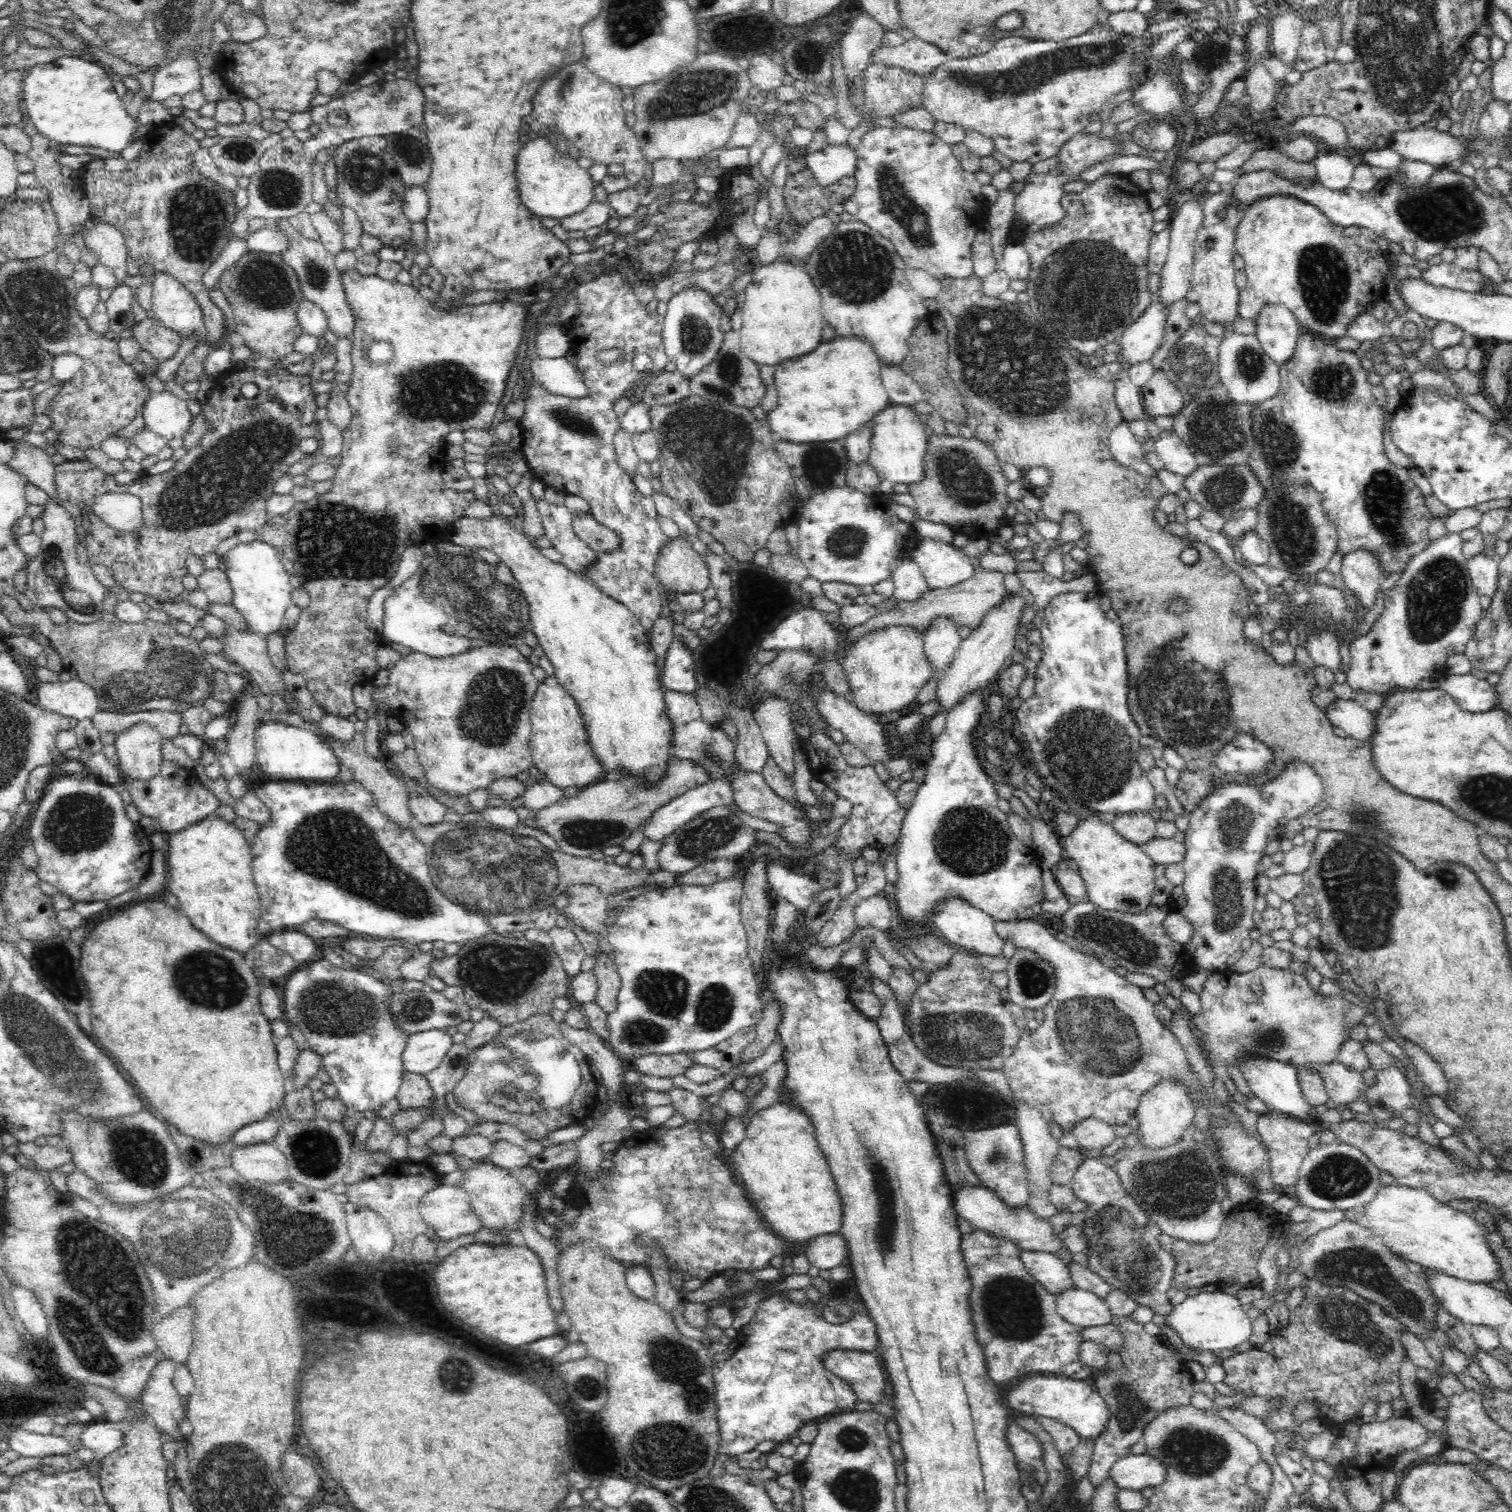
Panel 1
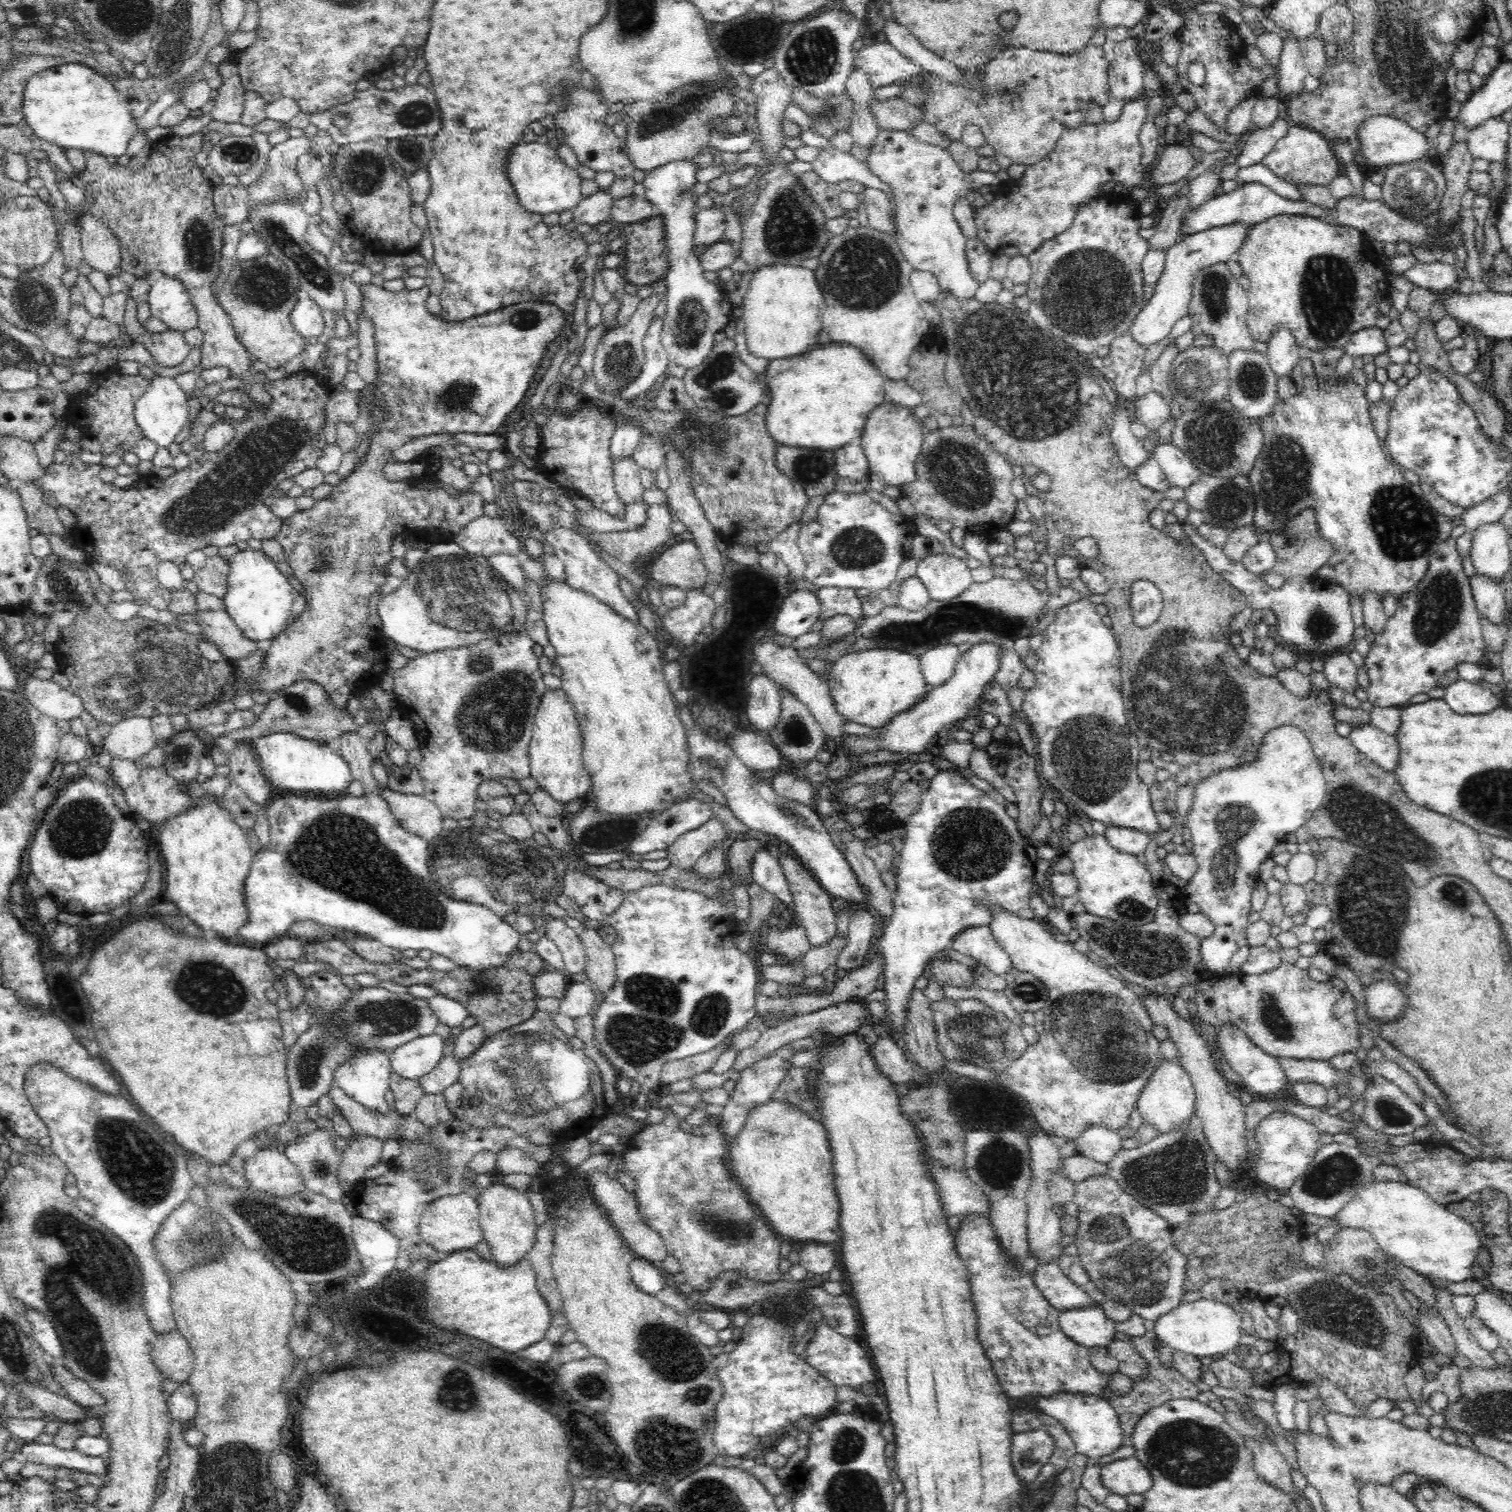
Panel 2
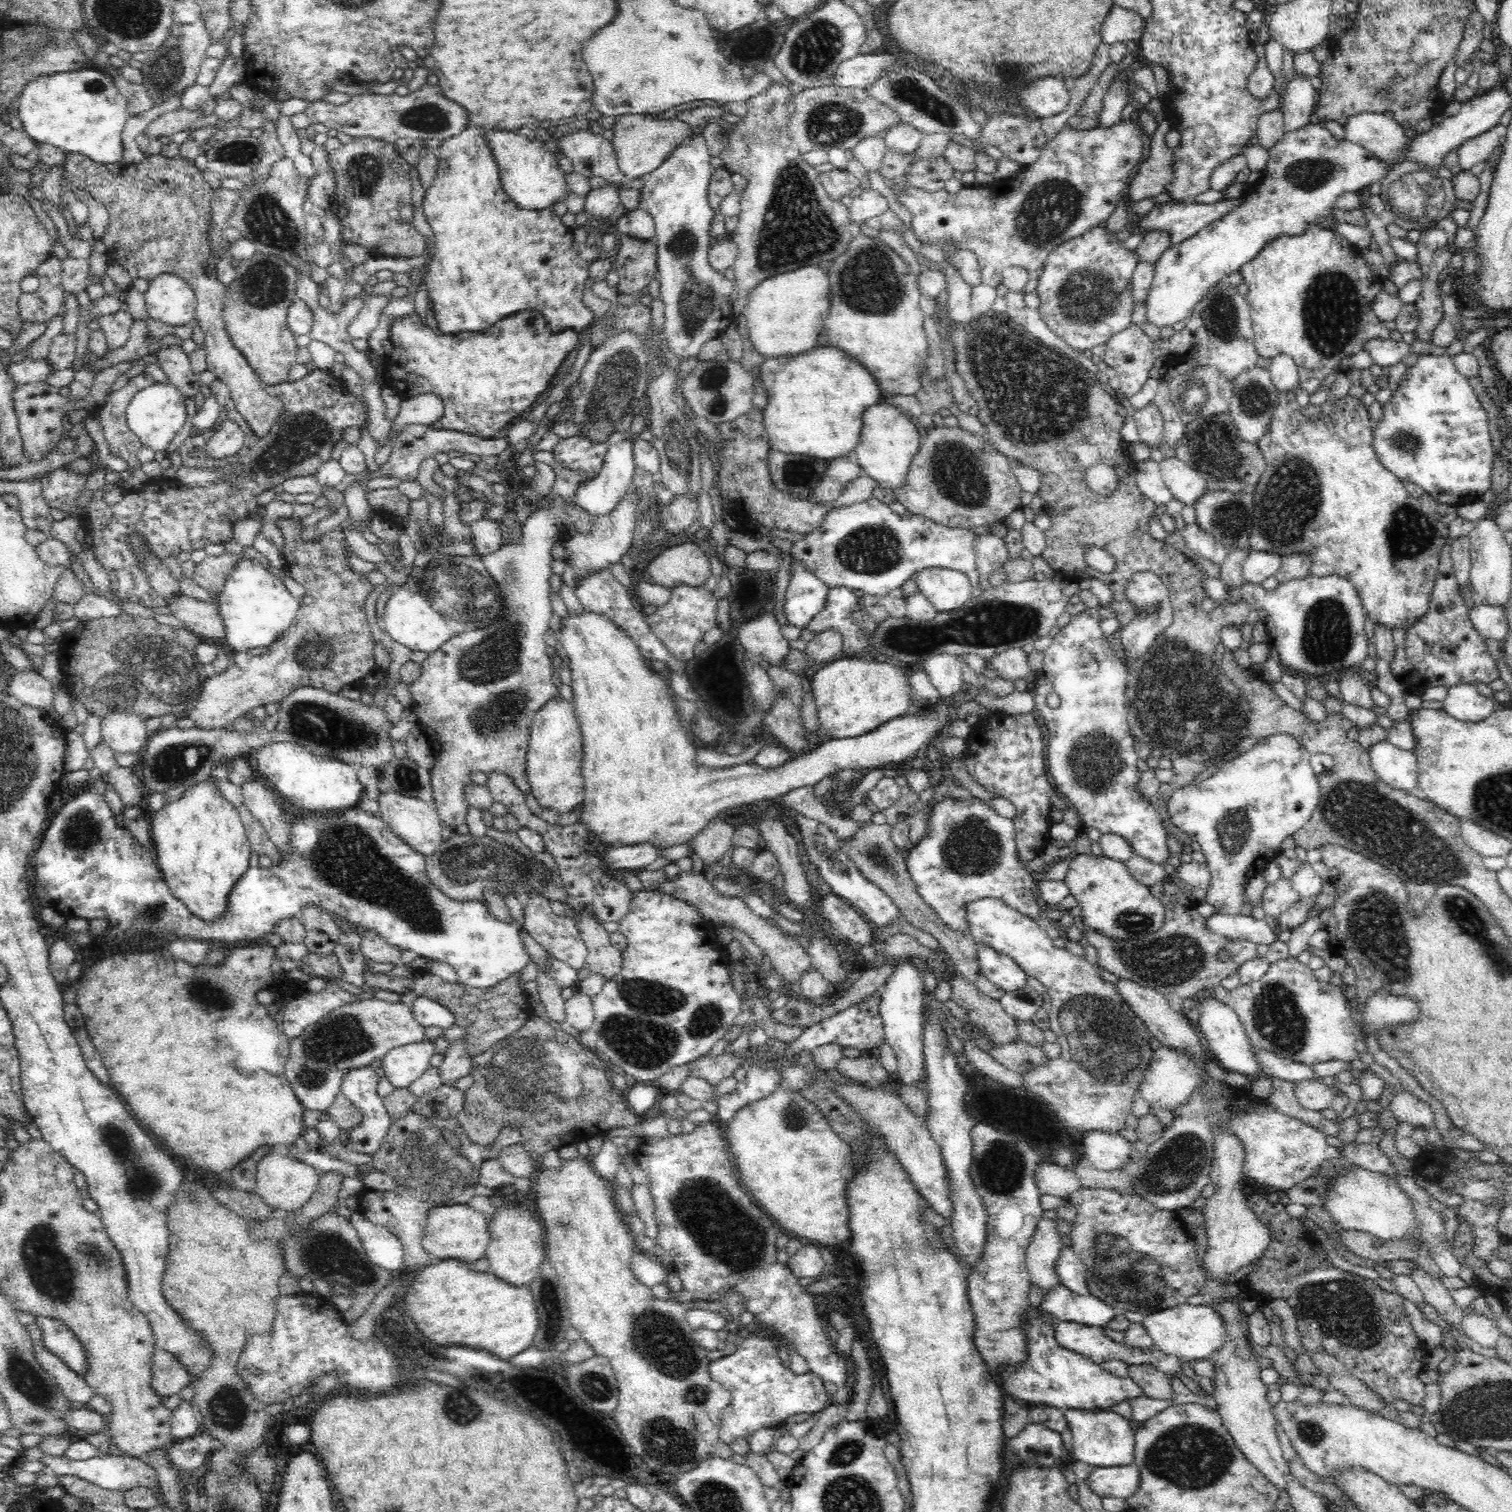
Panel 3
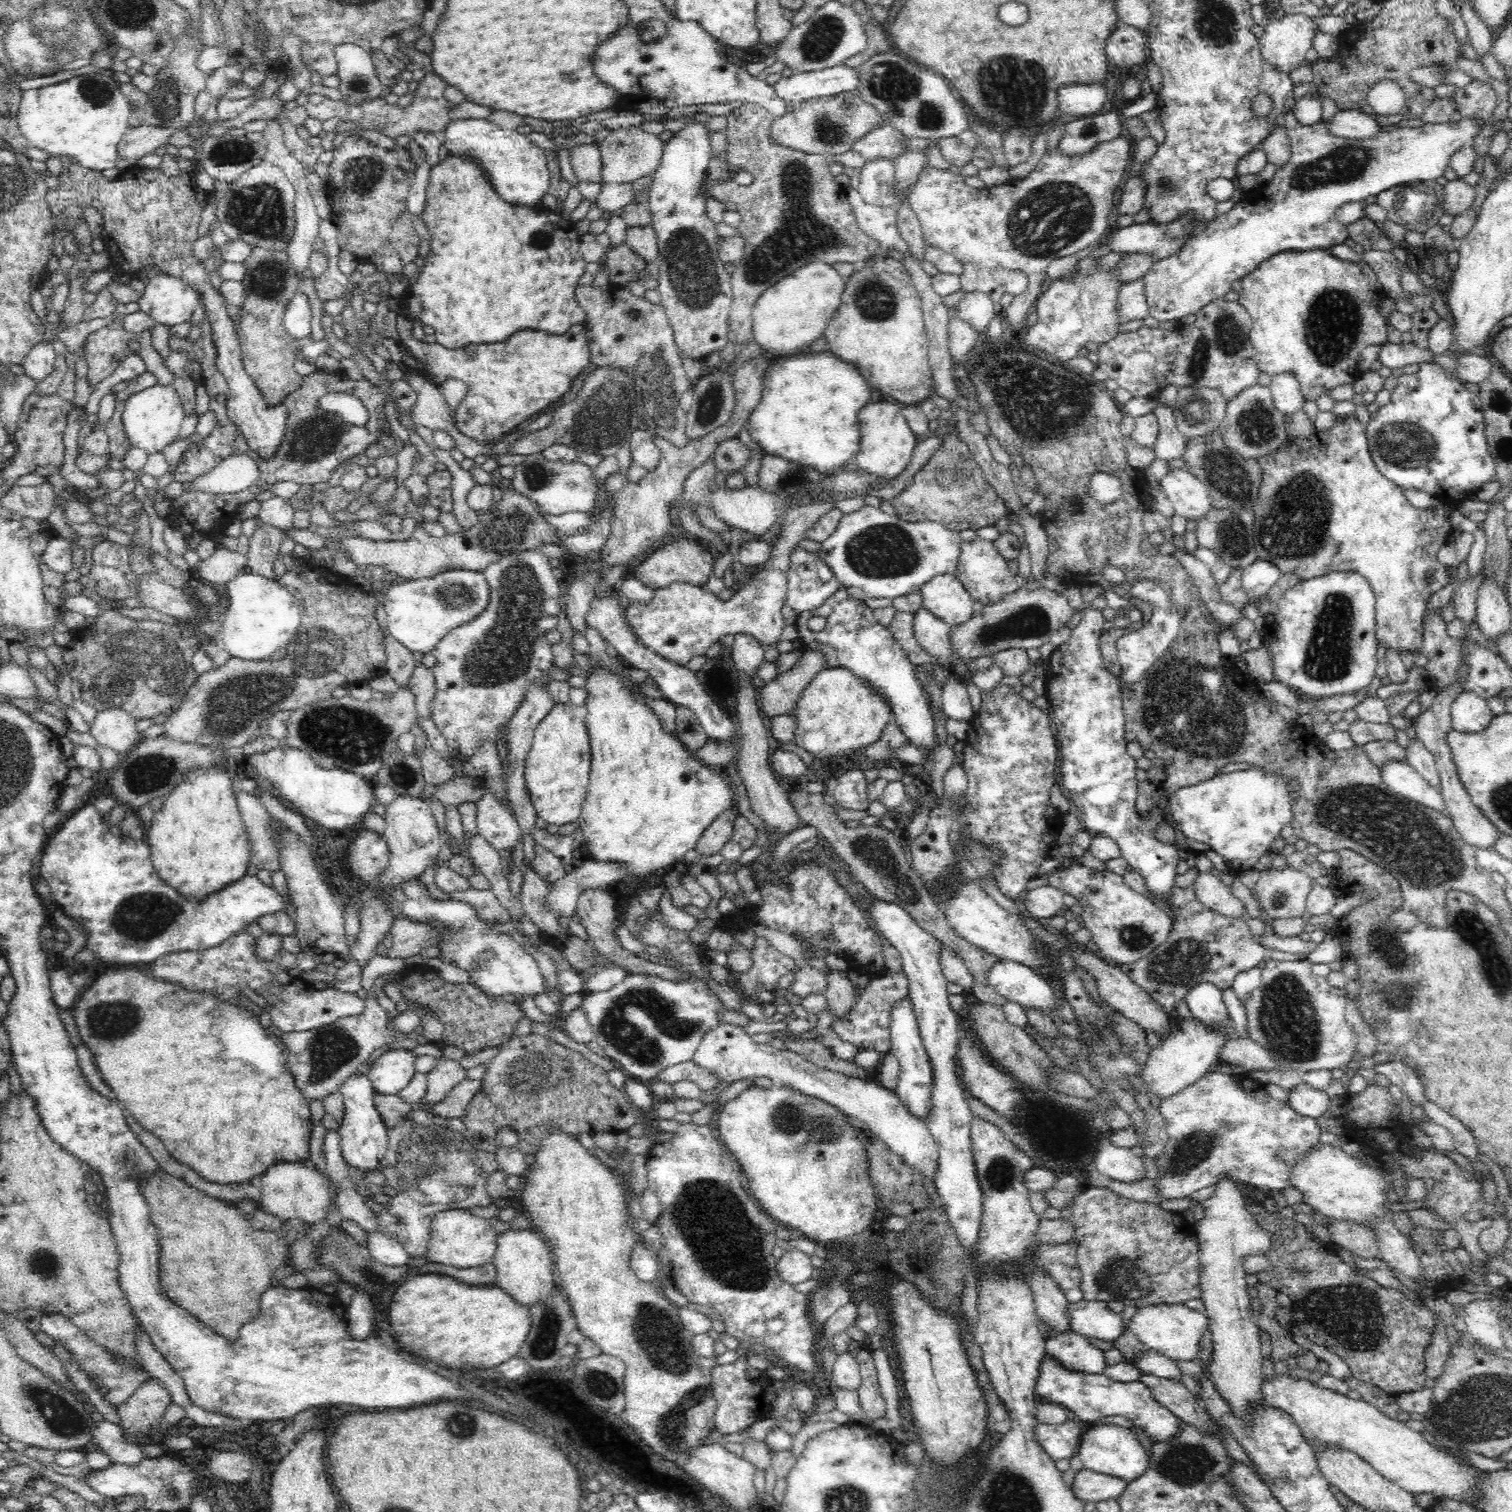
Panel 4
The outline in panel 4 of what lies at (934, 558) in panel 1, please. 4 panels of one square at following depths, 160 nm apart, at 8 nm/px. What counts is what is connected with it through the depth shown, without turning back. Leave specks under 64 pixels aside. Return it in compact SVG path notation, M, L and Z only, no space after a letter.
M955 573L934 576L933 579L927 580L926 584L922 584L918 592L923 599L923 607L930 610L932 614L950 627L964 624L973 615L973 604L975 601Z

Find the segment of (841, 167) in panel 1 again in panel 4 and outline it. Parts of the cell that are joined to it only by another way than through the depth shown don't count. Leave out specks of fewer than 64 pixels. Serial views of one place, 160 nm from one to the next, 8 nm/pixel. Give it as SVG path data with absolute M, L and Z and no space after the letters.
M1122 135L1097 144L1086 154L1064 155L1058 152L1058 145L1048 149L1032 170L1023 179L1013 179L1008 184L995 187L973 188L964 183L960 173L943 171L926 164L918 182L910 186L907 195L912 211L921 224L923 237L928 245L952 254L962 263L961 290L964 292L984 292L990 295L994 304L1006 290L1006 281L1011 272L1027 274L1027 289L1013 298L1011 305L1004 309L1005 324L1010 330L1023 328L1022 320L1028 316L1032 304L1042 294L1042 284L1046 279L1047 266L1058 258L1075 254L1094 242L1104 233L1110 233L1108 216L1115 213L1114 194L1122 184L1124 172L1128 170L1128 160L1132 152L1132 142Z

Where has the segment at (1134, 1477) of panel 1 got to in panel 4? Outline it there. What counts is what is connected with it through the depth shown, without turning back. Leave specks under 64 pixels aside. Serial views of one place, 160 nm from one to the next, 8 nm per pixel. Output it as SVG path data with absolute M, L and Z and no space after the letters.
M1083 1468L1076 1472L1076 1478L1070 1488L1079 1501L1095 1503L1118 1499L1128 1484L1122 1478L1099 1474Z

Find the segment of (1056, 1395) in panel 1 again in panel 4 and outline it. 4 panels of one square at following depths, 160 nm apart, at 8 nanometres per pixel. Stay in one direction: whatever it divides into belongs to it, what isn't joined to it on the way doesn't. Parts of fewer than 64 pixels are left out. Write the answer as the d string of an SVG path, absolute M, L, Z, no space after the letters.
M1098 1424L1085 1427L1081 1434L1077 1456L1084 1464L1084 1469L1115 1478L1122 1478L1125 1482L1133 1482L1146 1472L1150 1466L1150 1457L1142 1448L1134 1429L1114 1426L1114 1424Z

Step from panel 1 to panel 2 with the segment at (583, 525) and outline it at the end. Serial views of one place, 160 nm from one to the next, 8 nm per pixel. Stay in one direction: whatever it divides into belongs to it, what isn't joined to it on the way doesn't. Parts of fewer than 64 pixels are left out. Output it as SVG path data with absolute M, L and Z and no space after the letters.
M652 504L647 511L648 519L642 528L637 530L622 530L622 532L592 532L588 528L584 528L576 518L573 518L574 527L578 529L578 533L590 538L594 544L597 544L604 550L613 556L618 558L623 563L630 565L631 562L634 562L636 559L644 559L646 556L654 557L654 552L657 550L658 546L662 546L663 543L667 542L672 537L672 522L674 522L674 514L668 506L665 504L658 505Z

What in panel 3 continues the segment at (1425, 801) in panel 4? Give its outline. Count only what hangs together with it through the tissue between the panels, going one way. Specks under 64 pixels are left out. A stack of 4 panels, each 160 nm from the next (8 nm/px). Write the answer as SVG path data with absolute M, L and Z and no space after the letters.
M1377 742L1367 749L1371 758L1371 767L1390 787L1412 793L1421 799L1425 795L1417 788L1418 765L1416 755L1402 750L1391 742Z

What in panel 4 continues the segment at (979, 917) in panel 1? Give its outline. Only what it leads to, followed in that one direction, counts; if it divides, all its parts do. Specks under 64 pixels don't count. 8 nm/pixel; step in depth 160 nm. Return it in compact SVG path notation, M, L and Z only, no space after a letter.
M1002 959L987 973L988 984L1008 1001L1034 1008L1050 1017L1058 1003L1054 984L1025 965Z

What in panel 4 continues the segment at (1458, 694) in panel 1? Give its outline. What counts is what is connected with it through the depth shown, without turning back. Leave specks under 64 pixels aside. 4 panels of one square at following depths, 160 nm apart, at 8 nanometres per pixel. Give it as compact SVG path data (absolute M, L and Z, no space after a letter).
M1466 690L1451 702L1449 713L1453 729L1467 734L1484 731L1495 716L1487 699Z

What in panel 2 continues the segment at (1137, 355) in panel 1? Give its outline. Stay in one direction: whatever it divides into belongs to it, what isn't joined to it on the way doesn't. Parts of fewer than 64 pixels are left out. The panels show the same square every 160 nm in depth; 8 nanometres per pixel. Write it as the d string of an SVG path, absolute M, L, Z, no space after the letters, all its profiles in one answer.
M1236 222L1210 228L1209 231L1198 232L1194 235L1186 235L1167 250L1166 266L1162 276L1158 278L1153 295L1148 298L1146 304L1135 316L1134 324L1129 328L1132 338L1141 346L1152 346L1164 340L1177 320L1189 314L1189 302L1191 299L1191 286L1195 272L1212 264L1226 264L1234 253L1242 248L1242 243L1249 231L1248 224Z

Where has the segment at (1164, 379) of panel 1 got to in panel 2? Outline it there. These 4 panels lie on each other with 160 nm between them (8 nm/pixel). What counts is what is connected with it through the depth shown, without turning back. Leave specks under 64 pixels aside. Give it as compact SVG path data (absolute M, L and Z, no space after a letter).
M1150 391L1135 399L1135 418L1146 428L1157 430L1161 424L1171 418L1170 403L1156 391Z

